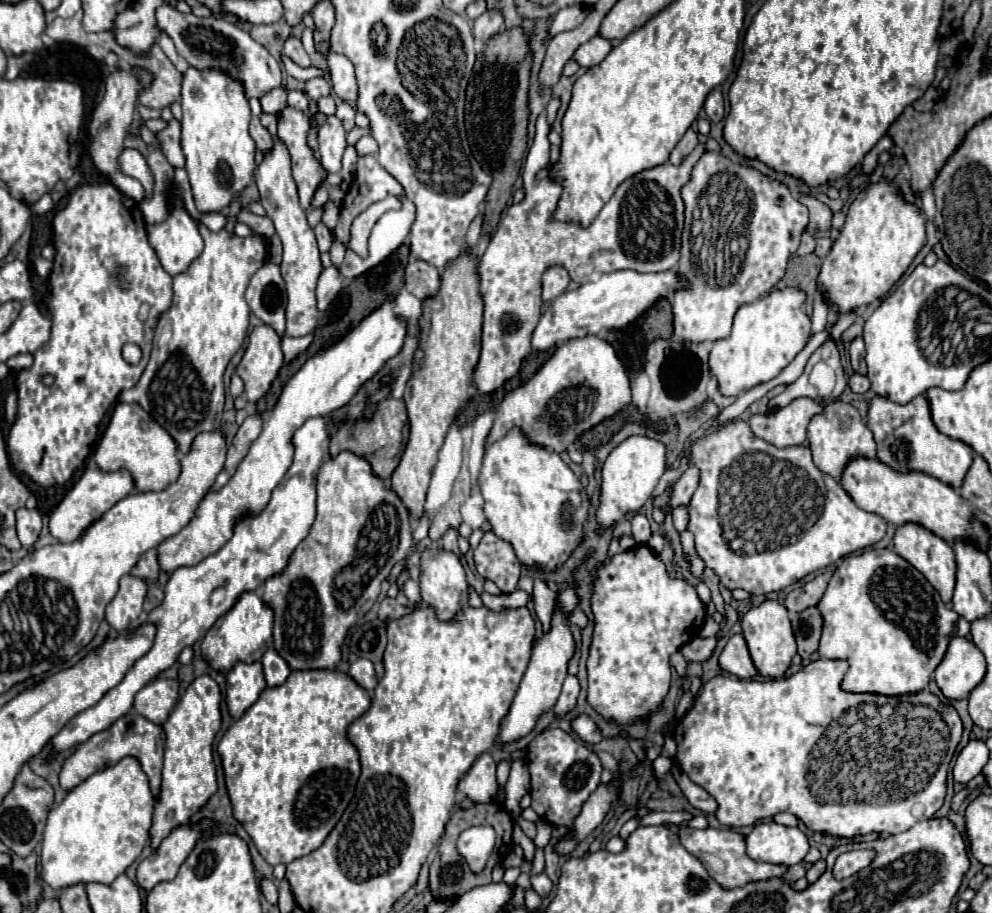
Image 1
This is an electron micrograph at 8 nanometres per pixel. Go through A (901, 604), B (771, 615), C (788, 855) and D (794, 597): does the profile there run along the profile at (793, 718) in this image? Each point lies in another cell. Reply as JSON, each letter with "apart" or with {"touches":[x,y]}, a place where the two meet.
{"A":{"touches":[866,692]},"B":{"touches":[776,678]},"C":{"touches":[761,819]},"D":"apart"}

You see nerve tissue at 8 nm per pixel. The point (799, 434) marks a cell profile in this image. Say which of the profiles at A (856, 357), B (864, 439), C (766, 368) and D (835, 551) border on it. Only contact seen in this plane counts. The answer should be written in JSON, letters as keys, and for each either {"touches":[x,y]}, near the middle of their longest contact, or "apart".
{"A":"apart","B":{"touches":[811,419]},"C":"apart","D":{"touches":[767,440]}}

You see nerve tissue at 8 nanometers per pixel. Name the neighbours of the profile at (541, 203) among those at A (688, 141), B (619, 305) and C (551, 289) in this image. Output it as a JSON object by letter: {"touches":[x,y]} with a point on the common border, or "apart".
{"A":{"touches":[684,158]},"B":{"touches":[626,269]},"C":{"touches":[543,275]}}

